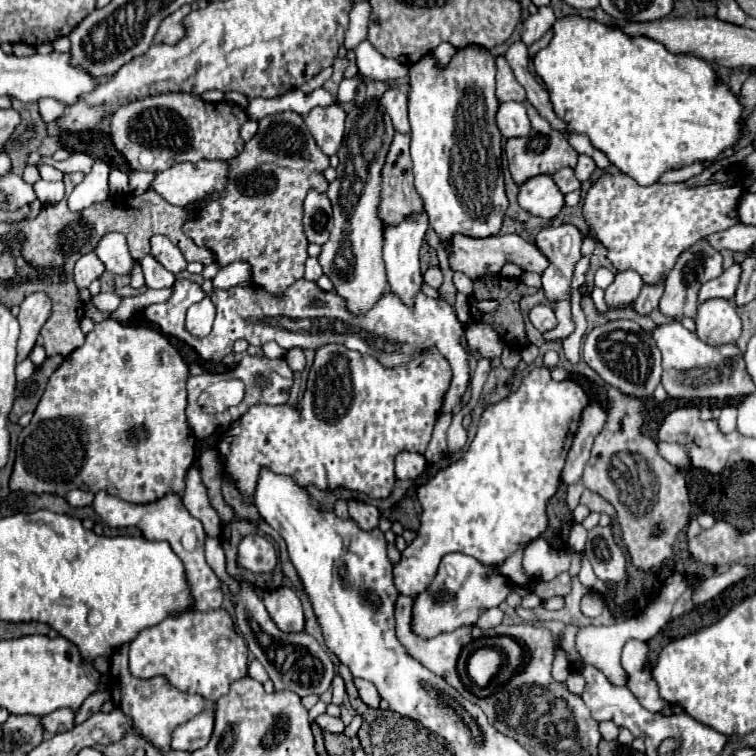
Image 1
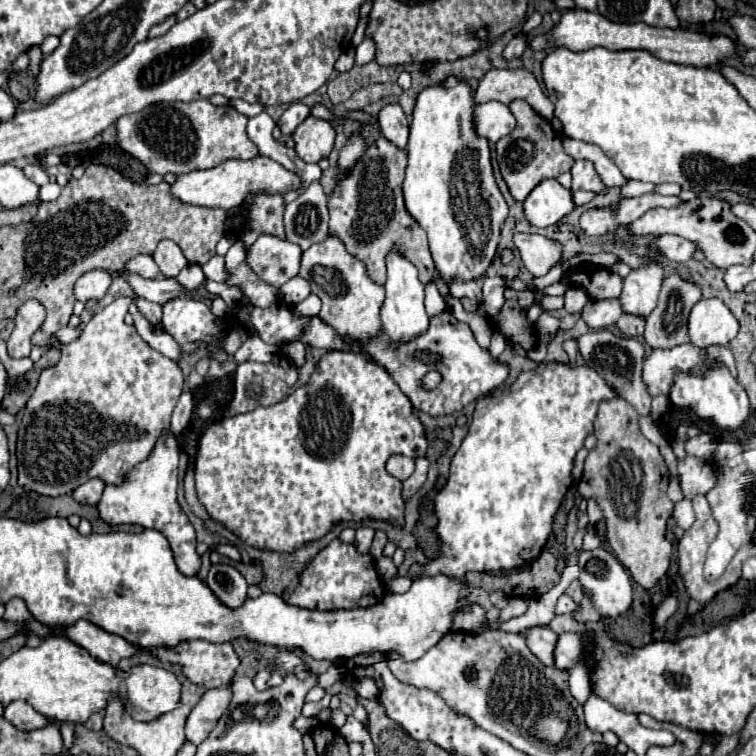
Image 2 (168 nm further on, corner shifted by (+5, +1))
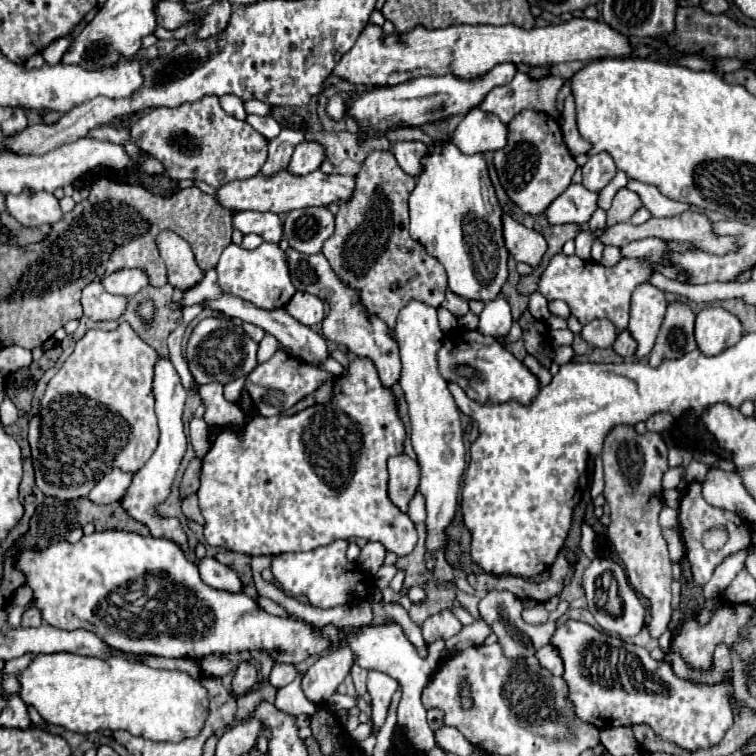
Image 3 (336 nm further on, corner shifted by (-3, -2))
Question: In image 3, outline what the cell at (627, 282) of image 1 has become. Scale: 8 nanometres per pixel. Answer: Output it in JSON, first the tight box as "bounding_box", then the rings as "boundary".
{"bounding_box":[582,318,616,348],"boundary":[[[606,318],[602,320],[592,320],[582,328],[582,338],[590,344],[590,346],[598,346],[598,348],[608,348],[614,344],[616,340],[616,326],[612,326],[612,322],[608,322]]]}

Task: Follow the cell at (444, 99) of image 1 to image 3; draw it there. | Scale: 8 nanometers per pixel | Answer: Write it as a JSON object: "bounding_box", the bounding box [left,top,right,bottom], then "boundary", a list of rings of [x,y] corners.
{"bounding_box":[410,140,508,302],"boundary":[[[436,140],[432,150],[422,158],[422,172],[416,178],[416,188],[410,194],[410,234],[426,252],[440,260],[448,274],[448,288],[466,298],[490,302],[498,296],[508,278],[508,250],[504,250],[502,206],[496,198],[494,186],[488,176],[488,166],[482,154],[466,156],[452,144],[452,140]]]}

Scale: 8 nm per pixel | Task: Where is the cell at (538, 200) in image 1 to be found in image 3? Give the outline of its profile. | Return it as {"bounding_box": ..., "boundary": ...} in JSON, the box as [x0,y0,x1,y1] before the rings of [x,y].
{"bounding_box":[546,184,598,224],"boundary":[[[570,184],[548,208],[546,218],[550,224],[588,224],[598,200],[598,192],[586,190],[582,184]]]}

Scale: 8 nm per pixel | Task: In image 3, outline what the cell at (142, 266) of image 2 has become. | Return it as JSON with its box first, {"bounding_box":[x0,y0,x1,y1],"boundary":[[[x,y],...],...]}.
{"bounding_box":[102,268,150,296],"boundary":[[[132,268],[132,270],[118,270],[118,272],[110,274],[102,284],[110,294],[132,296],[132,294],[138,294],[150,282],[148,282],[148,274],[144,270]]]}

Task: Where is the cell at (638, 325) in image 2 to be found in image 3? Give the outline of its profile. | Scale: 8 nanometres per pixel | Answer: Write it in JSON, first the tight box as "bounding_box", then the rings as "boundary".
{"bounding_box":[614,330,636,356],"boundary":[[[628,330],[620,332],[616,342],[614,342],[614,350],[620,354],[620,356],[632,356],[636,352],[636,340],[632,338],[632,334]]]}

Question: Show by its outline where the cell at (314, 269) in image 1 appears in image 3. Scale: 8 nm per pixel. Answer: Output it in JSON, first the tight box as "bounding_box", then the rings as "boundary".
{"bounding_box":[286,292,324,326],"boundary":[[[296,292],[292,296],[292,300],[286,306],[288,314],[292,314],[298,322],[306,324],[306,326],[314,326],[318,322],[322,322],[324,318],[324,302],[308,292]]]}

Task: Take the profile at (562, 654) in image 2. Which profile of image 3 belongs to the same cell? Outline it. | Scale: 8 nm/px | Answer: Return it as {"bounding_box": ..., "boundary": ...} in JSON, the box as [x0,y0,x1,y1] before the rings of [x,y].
{"bounding_box":[536,644,564,676],"boundary":[[[546,644],[544,648],[540,648],[540,650],[536,652],[536,656],[538,656],[540,664],[542,664],[544,668],[548,668],[554,676],[562,676],[562,672],[564,672],[564,664],[562,664],[560,652],[558,652],[552,644]]]}

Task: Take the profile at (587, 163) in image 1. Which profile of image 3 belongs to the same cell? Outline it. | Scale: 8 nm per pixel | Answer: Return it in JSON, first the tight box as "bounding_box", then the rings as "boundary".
{"bounding_box":[582,152,616,192],"boundary":[[[606,152],[590,156],[590,160],[582,166],[582,178],[584,178],[582,184],[592,192],[600,192],[614,176],[616,176],[614,160]]]}

